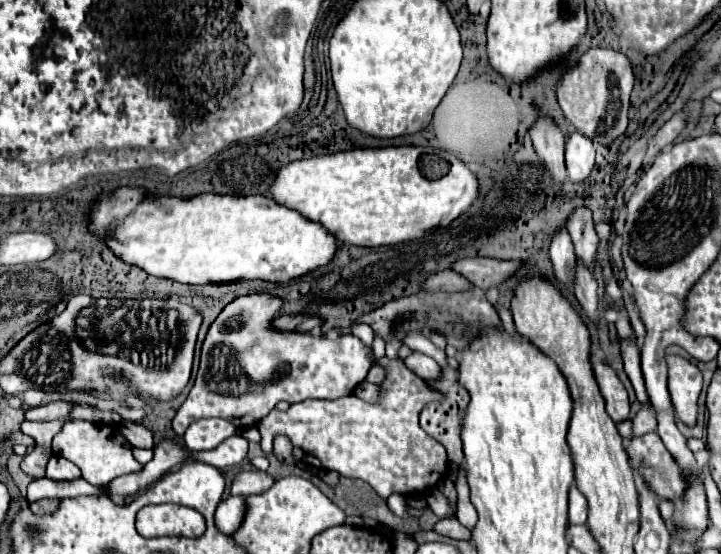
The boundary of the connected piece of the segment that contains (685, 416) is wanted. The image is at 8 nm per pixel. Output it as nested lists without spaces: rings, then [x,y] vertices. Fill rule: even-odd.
[[[666,355],[668,363],[668,391],[676,417],[688,425],[696,423],[696,401],[702,389],[702,373],[696,363],[680,357]]]

